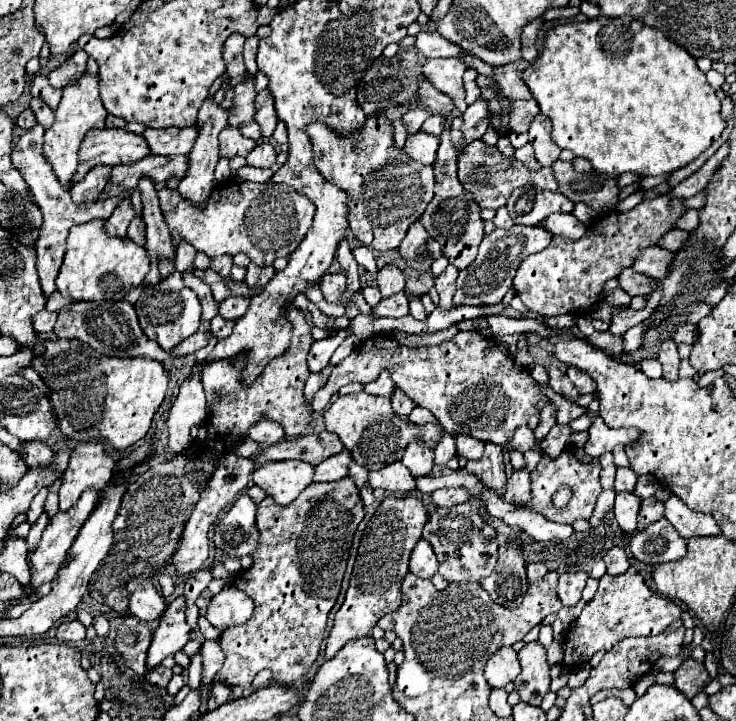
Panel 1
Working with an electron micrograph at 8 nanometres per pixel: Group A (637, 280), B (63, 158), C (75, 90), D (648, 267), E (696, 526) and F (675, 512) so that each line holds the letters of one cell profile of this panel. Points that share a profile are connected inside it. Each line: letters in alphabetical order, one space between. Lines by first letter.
A
B C
D
E F

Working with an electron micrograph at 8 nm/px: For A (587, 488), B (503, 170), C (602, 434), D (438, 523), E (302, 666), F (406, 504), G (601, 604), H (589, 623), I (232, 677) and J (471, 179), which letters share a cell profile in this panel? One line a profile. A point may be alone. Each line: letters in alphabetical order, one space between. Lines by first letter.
A
B J
C
D
E I
F
G H

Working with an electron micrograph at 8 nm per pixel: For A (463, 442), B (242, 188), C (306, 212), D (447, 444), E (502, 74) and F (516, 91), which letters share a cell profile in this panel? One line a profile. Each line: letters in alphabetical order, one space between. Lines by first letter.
A
B C
D
E F

